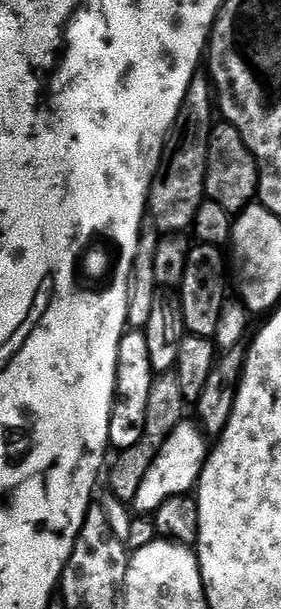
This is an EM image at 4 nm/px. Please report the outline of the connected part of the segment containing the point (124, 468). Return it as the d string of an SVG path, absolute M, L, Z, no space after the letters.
M175 372L159 374L152 383L150 403L146 403L145 434L134 446L119 450L120 458L116 462L114 462L115 460L111 462L110 472L106 477L106 485L108 481L113 495L118 500L131 503L134 495L138 495L138 487L142 484L142 479L146 479L146 471L150 471L150 465L154 463L158 451L162 451L162 443L166 443L166 439L174 431L174 427L178 427L178 423L185 420L184 405L186 406L186 398L182 391L182 383L176 378Z

